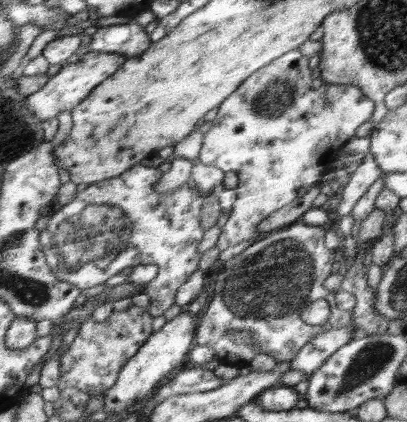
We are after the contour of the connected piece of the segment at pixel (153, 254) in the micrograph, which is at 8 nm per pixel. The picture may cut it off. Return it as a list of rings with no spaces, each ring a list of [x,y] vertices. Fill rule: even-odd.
[[[135,166],[132,170],[129,170],[128,173],[125,173],[121,176],[104,180],[103,182],[90,185],[84,191],[79,192],[77,198],[73,200],[72,203],[67,204],[65,207],[61,207],[53,215],[51,215],[50,222],[48,227],[43,230],[41,235],[41,240],[44,244],[44,250],[48,255],[48,263],[52,266],[52,269],[55,271],[55,274],[62,281],[67,281],[77,286],[80,286],[82,289],[93,288],[93,286],[99,286],[99,284],[105,284],[107,280],[115,278],[117,274],[121,274],[125,268],[135,268],[139,264],[157,264],[160,269],[158,276],[145,286],[145,294],[151,297],[151,306],[148,307],[149,314],[155,316],[163,316],[171,306],[175,306],[177,302],[177,292],[179,288],[185,284],[185,282],[190,282],[192,279],[200,275],[200,264],[202,256],[199,255],[199,246],[205,238],[205,228],[203,228],[203,220],[201,220],[201,212],[203,212],[203,200],[204,195],[198,187],[191,187],[190,184],[185,184],[181,190],[173,192],[173,194],[161,194],[157,190],[157,183],[159,179],[164,176],[164,173],[159,170],[159,168],[151,168],[151,166]]]

